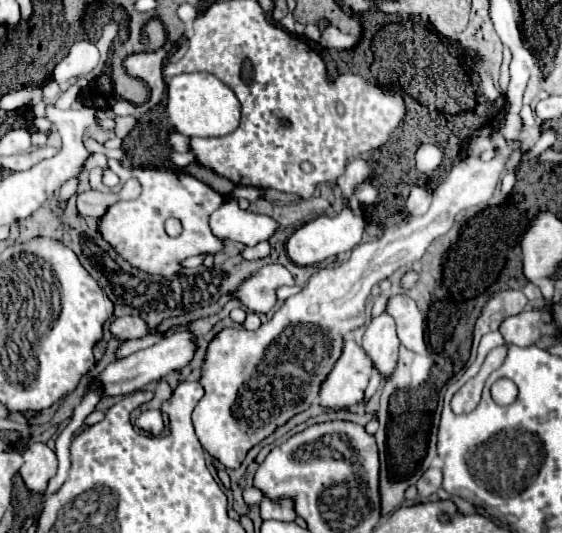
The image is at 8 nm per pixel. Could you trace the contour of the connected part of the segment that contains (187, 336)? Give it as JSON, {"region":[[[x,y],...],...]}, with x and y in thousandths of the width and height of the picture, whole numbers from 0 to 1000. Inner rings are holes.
{"region":[[[313,619],[310,627],[292,634],[288,642],[281,642],[260,657],[246,657],[221,675],[199,679],[185,698],[178,698],[171,705],[171,713],[181,717],[185,743],[231,739],[231,735],[242,735],[242,732],[249,732],[270,717],[295,709],[302,698],[324,694],[327,687],[338,683],[338,675],[345,672],[345,660],[349,660],[349,630],[338,619]]]}

